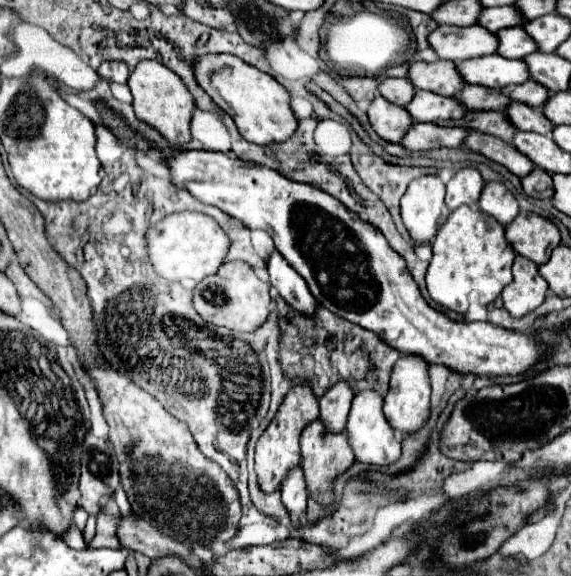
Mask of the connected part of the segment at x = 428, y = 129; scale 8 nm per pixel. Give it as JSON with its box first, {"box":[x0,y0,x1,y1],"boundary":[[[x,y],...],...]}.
{"box":[401,122,471,152],"boundary":[[[419,122],[419,124],[413,124],[413,128],[409,130],[409,134],[405,134],[401,144],[411,152],[441,148],[441,146],[457,148],[465,142],[469,132],[471,130],[465,126],[449,128],[449,126],[439,126],[433,122]]]}

